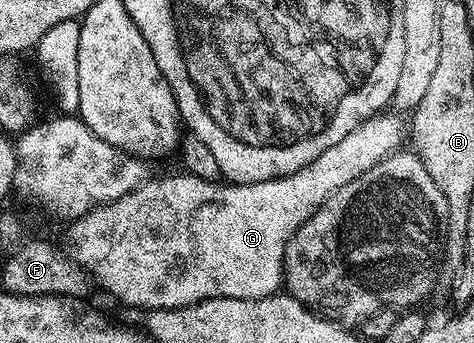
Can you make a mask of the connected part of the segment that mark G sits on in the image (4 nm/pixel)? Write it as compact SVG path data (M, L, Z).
M378 114L372 116L370 120L364 120L359 127L351 130L351 134L347 134L347 138L343 138L340 142L335 142L335 146L331 146L331 150L323 150L323 154L319 154L319 158L315 158L315 162L311 162L307 166L295 170L295 174L291 174L290 176L280 176L274 180L255 182L254 184L234 184L232 182L212 184L211 182L203 182L203 178L195 178L188 174L180 174L181 176L161 176L158 180L146 178L127 194L115 198L109 204L98 204L96 207L89 209L89 211L82 213L78 220L72 221L68 225L70 234L77 236L77 256L75 255L75 263L78 268L88 273L94 285L97 283L103 291L110 292L115 299L122 300L123 303L130 304L133 308L145 308L144 310L152 310L154 308L186 308L192 304L198 304L211 298L262 300L264 296L274 295L283 284L284 248L286 241L292 236L294 229L330 193L334 192L336 188L350 181L351 178L358 177L359 174L370 169L371 166L384 159L389 153L396 152L402 147L403 124L401 128L400 122L396 120L396 118L398 119L396 115L393 115L394 117L385 115Z

